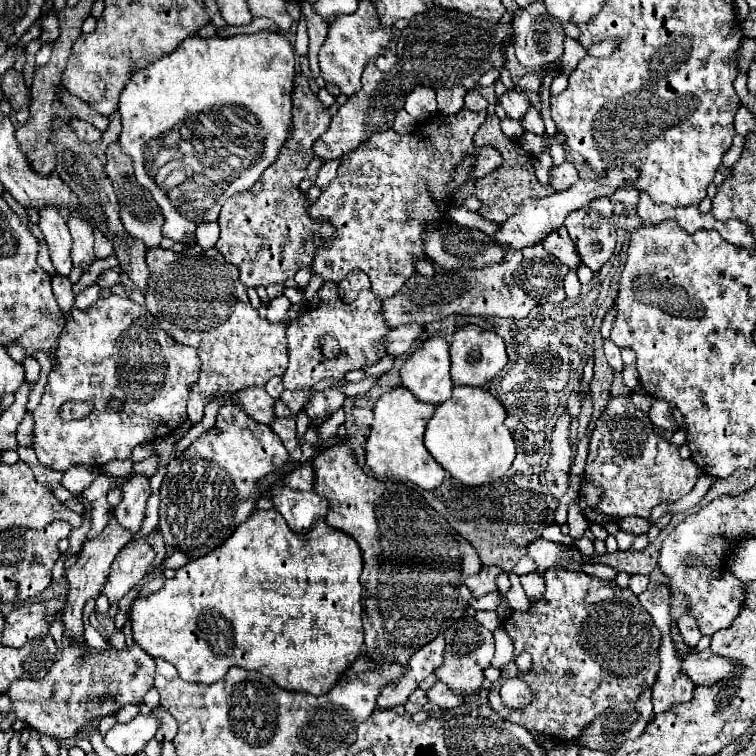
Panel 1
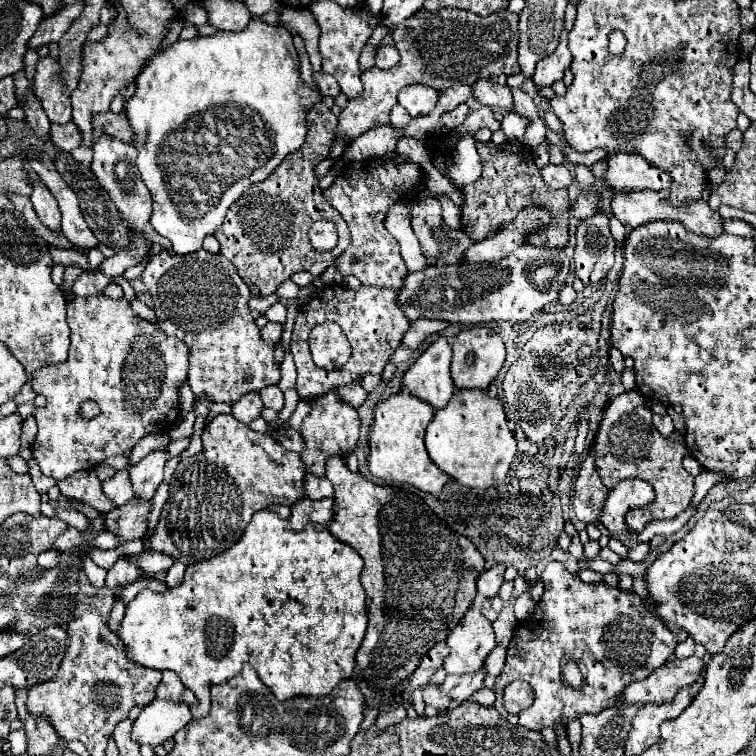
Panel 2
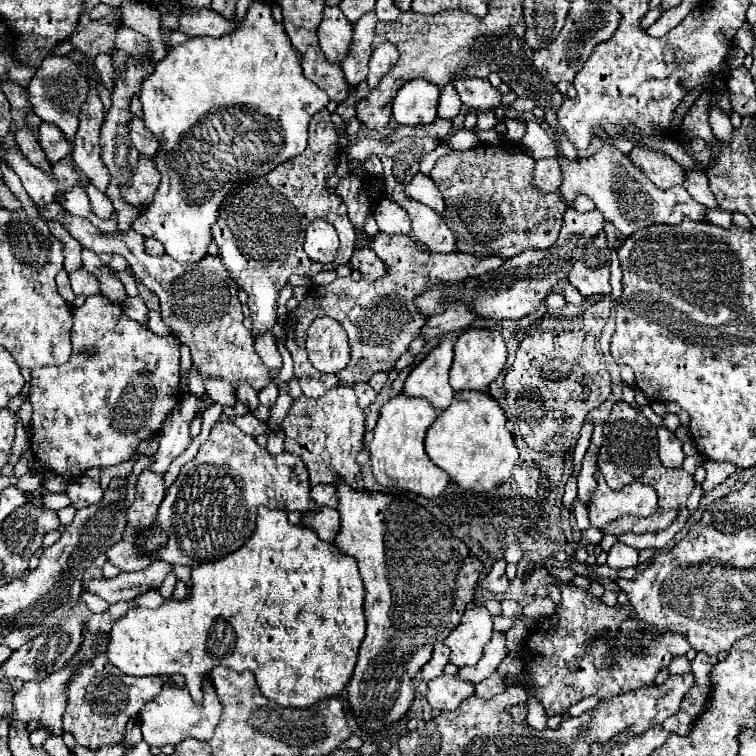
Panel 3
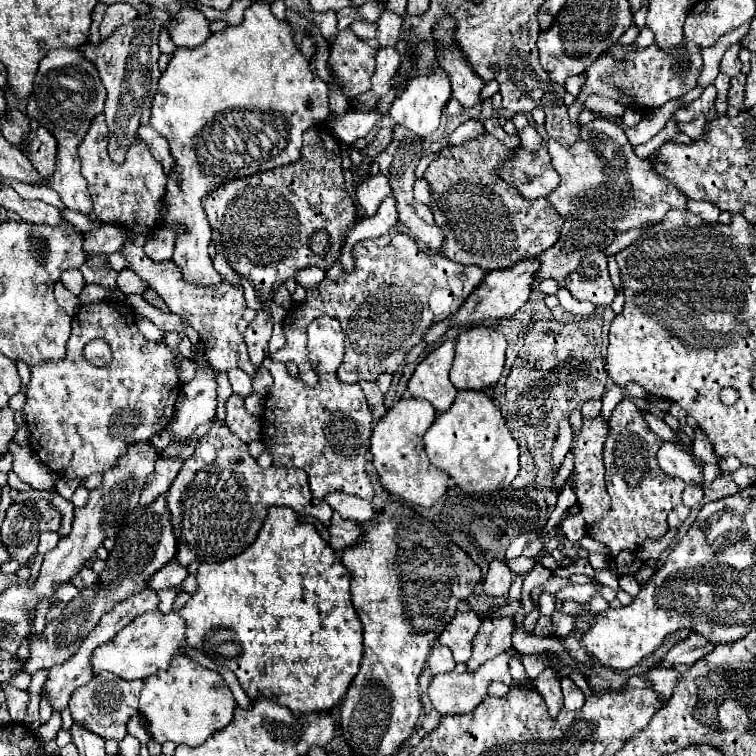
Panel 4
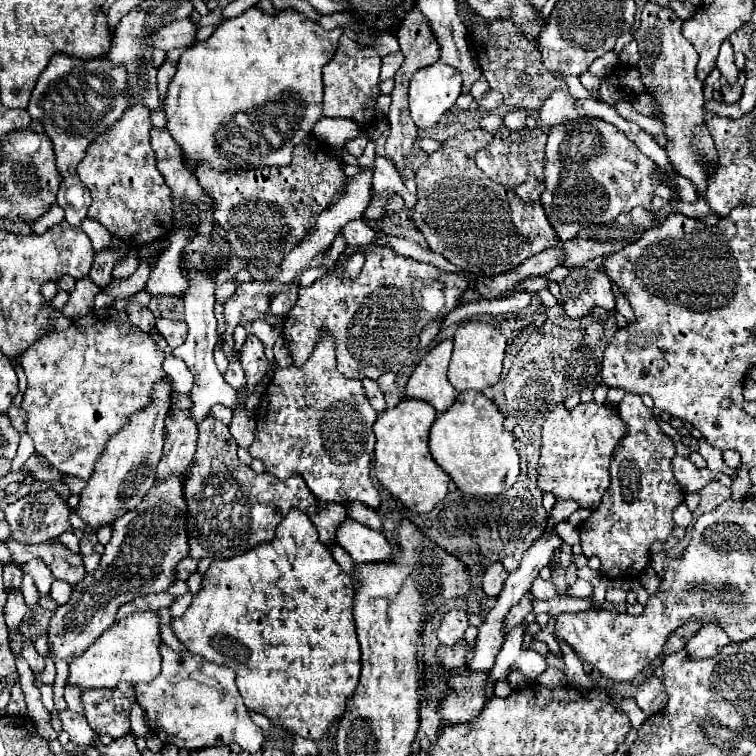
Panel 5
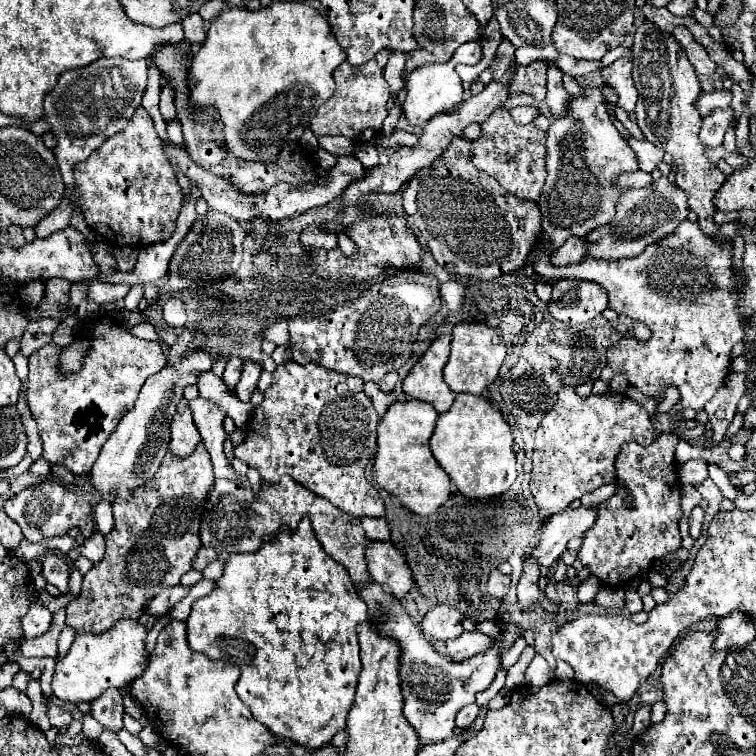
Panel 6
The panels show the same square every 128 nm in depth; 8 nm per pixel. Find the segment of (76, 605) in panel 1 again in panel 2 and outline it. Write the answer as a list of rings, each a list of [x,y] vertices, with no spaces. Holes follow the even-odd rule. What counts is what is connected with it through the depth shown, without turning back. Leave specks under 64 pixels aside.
[[[128,500],[128,504],[114,508],[106,514],[106,526],[112,534],[130,542],[142,538],[148,530],[148,514],[152,510],[152,500]]]

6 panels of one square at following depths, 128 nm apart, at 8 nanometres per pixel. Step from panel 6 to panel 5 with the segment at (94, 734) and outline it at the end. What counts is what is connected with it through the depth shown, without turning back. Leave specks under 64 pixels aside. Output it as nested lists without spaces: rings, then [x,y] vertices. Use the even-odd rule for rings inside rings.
[[[66,686],[66,692],[64,692],[66,704],[68,704],[74,712],[78,712],[78,714],[82,714],[82,700],[80,700],[80,696],[82,696],[82,690],[80,690],[80,688],[76,688],[76,686]]]

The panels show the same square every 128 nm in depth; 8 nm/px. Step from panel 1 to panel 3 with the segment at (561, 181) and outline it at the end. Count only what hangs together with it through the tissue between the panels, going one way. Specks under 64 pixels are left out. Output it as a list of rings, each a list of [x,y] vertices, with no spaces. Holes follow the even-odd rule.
[[[536,160],[532,182],[542,192],[556,192],[560,186],[560,166],[556,160]]]

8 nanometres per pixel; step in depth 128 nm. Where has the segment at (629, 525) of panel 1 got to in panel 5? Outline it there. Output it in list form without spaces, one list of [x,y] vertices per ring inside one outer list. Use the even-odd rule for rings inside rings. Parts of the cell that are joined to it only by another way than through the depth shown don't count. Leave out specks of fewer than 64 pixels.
[[[580,402],[568,410],[558,404],[542,424],[542,446],[538,458],[538,486],[542,494],[554,494],[556,502],[576,500],[582,508],[596,508],[610,484],[610,456],[626,436],[616,406],[598,402]]]

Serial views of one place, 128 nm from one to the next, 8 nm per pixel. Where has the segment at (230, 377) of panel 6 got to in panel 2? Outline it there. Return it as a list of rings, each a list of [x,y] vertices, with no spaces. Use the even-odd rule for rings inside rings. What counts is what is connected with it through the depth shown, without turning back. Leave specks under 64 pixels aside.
[[[248,394],[244,398],[240,398],[238,402],[232,404],[232,416],[244,424],[252,422],[254,418],[260,416],[260,408],[262,408],[262,400],[260,394]]]

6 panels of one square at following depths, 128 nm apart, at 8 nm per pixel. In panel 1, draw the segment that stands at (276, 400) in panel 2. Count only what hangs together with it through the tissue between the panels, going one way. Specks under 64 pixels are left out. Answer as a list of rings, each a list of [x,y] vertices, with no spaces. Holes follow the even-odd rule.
[[[278,376],[270,378],[268,384],[266,384],[264,388],[274,400],[280,400],[280,394],[282,394],[282,390],[284,390],[284,386],[282,386],[282,378],[278,378]]]

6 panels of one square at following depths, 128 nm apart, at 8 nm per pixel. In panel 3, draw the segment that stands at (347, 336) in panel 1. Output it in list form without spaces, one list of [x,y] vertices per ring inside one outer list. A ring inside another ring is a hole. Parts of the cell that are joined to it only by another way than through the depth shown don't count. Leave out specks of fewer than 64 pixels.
[[[376,234],[372,238],[372,250],[380,260],[384,260],[384,266],[388,266],[388,272],[382,280],[366,282],[366,280],[352,280],[352,278],[336,278],[332,284],[324,286],[310,286],[304,300],[298,304],[294,312],[288,312],[284,326],[288,332],[286,348],[292,354],[294,360],[294,374],[300,380],[300,388],[306,396],[318,398],[324,392],[336,388],[336,386],[352,386],[356,382],[368,382],[372,374],[376,372],[390,372],[396,364],[396,360],[408,352],[410,342],[420,336],[420,328],[424,326],[426,316],[420,316],[414,298],[424,294],[428,286],[436,282],[444,284],[462,284],[468,278],[478,278],[482,274],[492,274],[502,266],[502,260],[496,256],[488,258],[476,258],[470,254],[450,252],[450,254],[436,254],[428,250],[420,250],[420,246],[406,234]],[[320,316],[336,318],[344,330],[348,332],[350,340],[350,362],[348,366],[338,374],[322,374],[316,372],[310,364],[304,348],[306,330],[312,320]]]

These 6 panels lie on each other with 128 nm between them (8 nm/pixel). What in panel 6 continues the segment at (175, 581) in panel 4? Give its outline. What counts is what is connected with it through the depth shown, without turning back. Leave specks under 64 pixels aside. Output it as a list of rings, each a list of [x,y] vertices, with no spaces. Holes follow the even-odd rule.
[[[202,546],[202,548],[200,548],[200,552],[196,554],[194,568],[196,568],[196,570],[204,570],[210,562],[214,562],[214,560],[216,560],[216,556],[218,556],[218,554],[216,554],[216,550],[214,550],[214,548],[204,548],[204,546]]]

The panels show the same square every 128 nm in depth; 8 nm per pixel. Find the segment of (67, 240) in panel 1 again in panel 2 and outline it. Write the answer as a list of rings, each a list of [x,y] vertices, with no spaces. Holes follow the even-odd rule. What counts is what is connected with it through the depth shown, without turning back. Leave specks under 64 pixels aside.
[[[38,180],[32,182],[30,200],[32,200],[32,206],[34,206],[38,218],[40,218],[50,230],[60,232],[60,212],[58,212],[56,198],[52,196],[52,192],[48,192],[48,188],[46,188],[42,182],[38,182]]]

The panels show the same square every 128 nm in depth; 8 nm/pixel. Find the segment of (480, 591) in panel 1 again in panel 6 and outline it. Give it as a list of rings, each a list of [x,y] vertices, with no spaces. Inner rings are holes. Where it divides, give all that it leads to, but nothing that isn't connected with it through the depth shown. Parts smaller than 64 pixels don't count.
[[[492,570],[486,588],[488,588],[488,592],[492,596],[502,600],[508,594],[508,590],[510,590],[510,576],[504,576],[500,570]]]

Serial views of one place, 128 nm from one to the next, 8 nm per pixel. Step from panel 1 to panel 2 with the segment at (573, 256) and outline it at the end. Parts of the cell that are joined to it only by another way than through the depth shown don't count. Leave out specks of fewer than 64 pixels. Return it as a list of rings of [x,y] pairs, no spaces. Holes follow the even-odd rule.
[[[486,142],[486,144],[476,144],[476,149],[482,158],[482,176],[474,184],[460,188],[464,196],[464,204],[460,208],[462,210],[460,228],[464,230],[464,234],[472,242],[480,242],[486,236],[496,234],[504,224],[510,224],[518,216],[518,210],[522,210],[524,206],[542,206],[544,210],[550,212],[552,220],[550,224],[530,232],[526,244],[542,248],[566,248],[568,210],[570,210],[568,192],[566,190],[558,192],[544,184],[540,170],[534,164],[534,154],[526,146],[512,142],[504,142],[500,146]]]

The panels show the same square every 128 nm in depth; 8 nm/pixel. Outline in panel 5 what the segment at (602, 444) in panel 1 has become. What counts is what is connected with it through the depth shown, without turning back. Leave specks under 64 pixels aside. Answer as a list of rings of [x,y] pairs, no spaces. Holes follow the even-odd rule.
[[[628,394],[618,404],[618,410],[628,426],[628,434],[612,454],[612,482],[602,502],[580,526],[580,544],[586,558],[600,558],[600,572],[606,578],[636,580],[648,564],[650,546],[656,540],[666,542],[672,536],[672,512],[684,500],[684,492],[672,476],[672,456],[676,454],[674,442],[660,430],[652,410],[646,408],[636,394]]]

